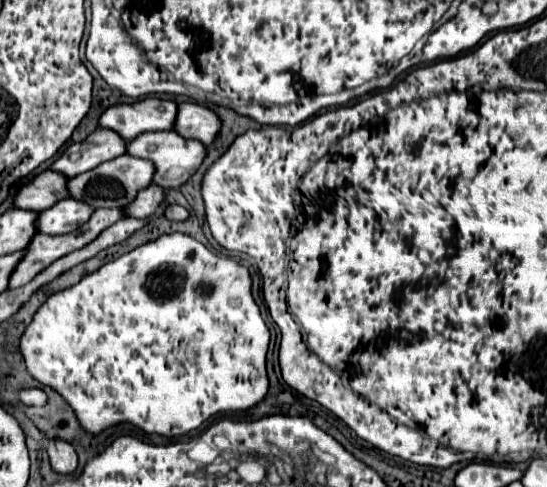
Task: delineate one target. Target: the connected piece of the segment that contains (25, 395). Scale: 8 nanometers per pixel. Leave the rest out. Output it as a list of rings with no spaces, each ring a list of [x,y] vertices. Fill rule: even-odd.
[[[23,389],[19,397],[25,405],[45,405],[47,403],[47,393],[43,389]]]

